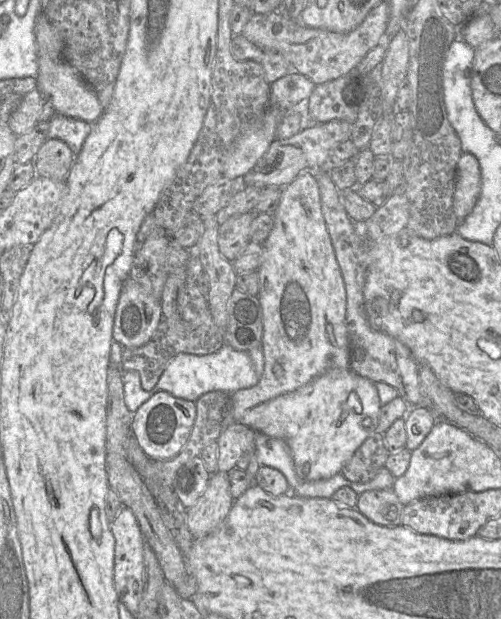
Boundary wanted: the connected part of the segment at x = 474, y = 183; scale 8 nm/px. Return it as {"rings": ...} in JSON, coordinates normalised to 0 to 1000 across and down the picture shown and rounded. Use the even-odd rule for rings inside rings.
{"rings":[[[922,247],[910,271],[904,336],[916,360],[944,339],[960,310],[960,278],[952,255]]]}

